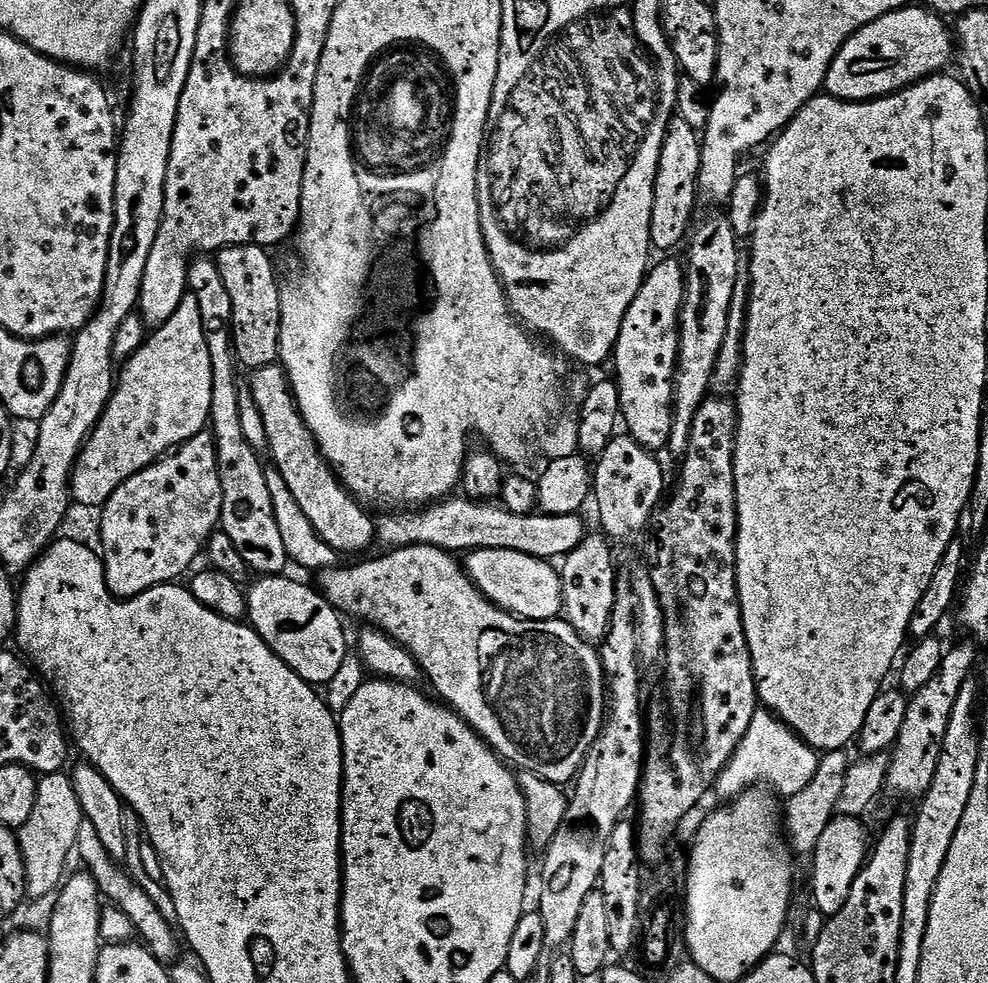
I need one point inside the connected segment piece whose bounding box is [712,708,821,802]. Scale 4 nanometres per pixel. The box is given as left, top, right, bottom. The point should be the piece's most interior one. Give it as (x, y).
(770, 753)

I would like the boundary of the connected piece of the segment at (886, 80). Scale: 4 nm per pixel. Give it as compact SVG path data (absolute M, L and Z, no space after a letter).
M897 8L855 32L830 66L824 80L827 95L853 102L879 100L926 76L943 73L952 60L954 32L944 25L943 15L924 8Z

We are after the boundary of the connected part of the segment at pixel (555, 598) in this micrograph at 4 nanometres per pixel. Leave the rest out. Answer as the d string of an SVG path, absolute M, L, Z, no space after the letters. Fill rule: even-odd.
M478 548L467 553L466 571L488 600L522 620L555 620L564 611L564 585L549 561L505 548Z

